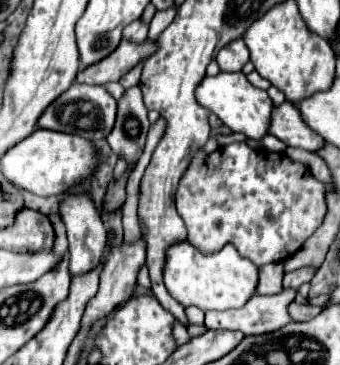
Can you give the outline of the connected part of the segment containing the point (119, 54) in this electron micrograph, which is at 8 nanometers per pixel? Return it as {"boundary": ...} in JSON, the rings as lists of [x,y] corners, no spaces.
{"boundary":[[[121,40],[119,48],[115,50],[115,54],[111,54],[111,58],[81,70],[77,74],[77,82],[99,84],[99,86],[107,84],[107,82],[117,82],[133,66],[147,60],[155,52],[157,52],[157,42],[155,40],[143,40],[139,44],[131,42],[131,40]]]}

